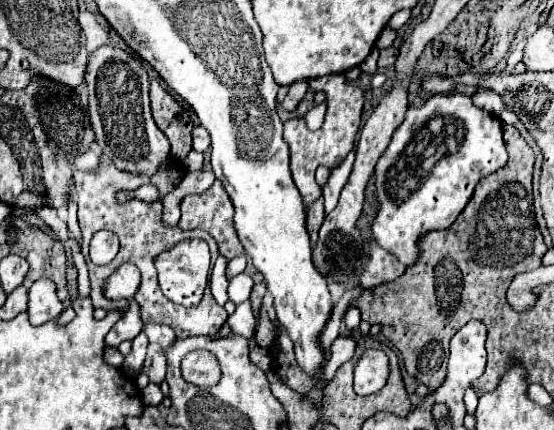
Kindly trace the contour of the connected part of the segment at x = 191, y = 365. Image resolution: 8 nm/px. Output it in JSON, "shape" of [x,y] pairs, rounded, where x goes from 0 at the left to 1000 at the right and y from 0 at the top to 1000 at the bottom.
{"shape":[[[374,814],[338,823],[334,837],[327,842],[327,865],[330,865],[334,884],[341,884],[345,893],[356,893],[356,898],[392,893],[395,874],[399,874],[392,837]]]}

